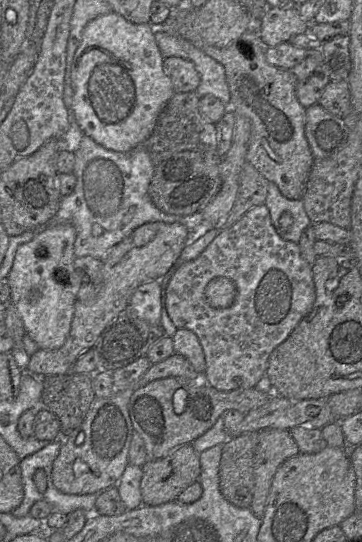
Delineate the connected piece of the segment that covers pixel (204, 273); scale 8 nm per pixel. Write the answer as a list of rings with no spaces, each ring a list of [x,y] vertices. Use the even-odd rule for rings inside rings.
[[[262,204],[251,208],[231,227],[220,231],[197,258],[184,263],[177,269],[166,287],[165,303],[168,316],[176,328],[193,331],[201,343],[206,362],[206,369],[202,375],[203,381],[219,391],[231,391],[239,388],[256,387],[260,379],[266,374],[268,359],[271,352],[288,338],[298,323],[311,311],[315,298],[316,291],[312,274],[312,265],[308,264],[302,258],[298,243],[284,240],[278,235],[272,223],[268,207],[265,204]],[[215,277],[227,277],[235,283],[237,290],[236,298],[233,304],[227,308],[214,308],[210,306],[205,298],[205,287]]]

